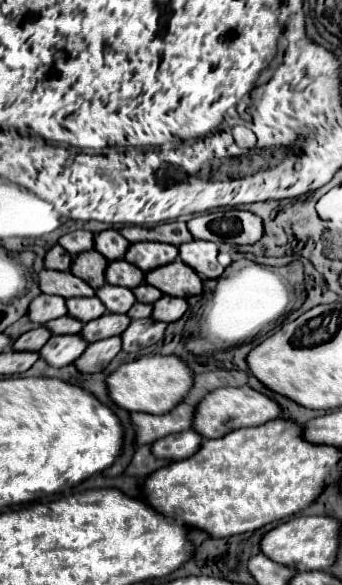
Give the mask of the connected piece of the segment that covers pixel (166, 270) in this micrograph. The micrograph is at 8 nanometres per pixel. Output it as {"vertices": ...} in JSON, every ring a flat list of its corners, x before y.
{"vertices":[[173,260,171,264,145,272,143,282,153,288,159,288,167,296,179,296,179,298,199,296,203,290,201,278,195,276,195,272,187,268,187,264,181,264,181,260]]}

